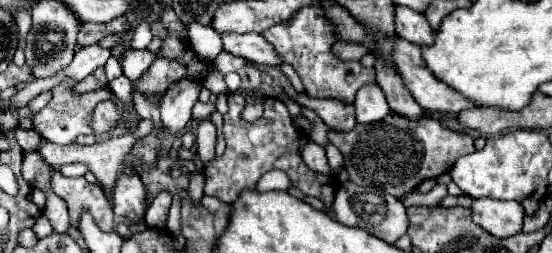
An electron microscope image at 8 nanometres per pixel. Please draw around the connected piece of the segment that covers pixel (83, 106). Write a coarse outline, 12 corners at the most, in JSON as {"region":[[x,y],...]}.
{"region":[[73,80],[33,116],[35,130],[55,144],[93,134],[93,108],[109,88],[73,94]]}

